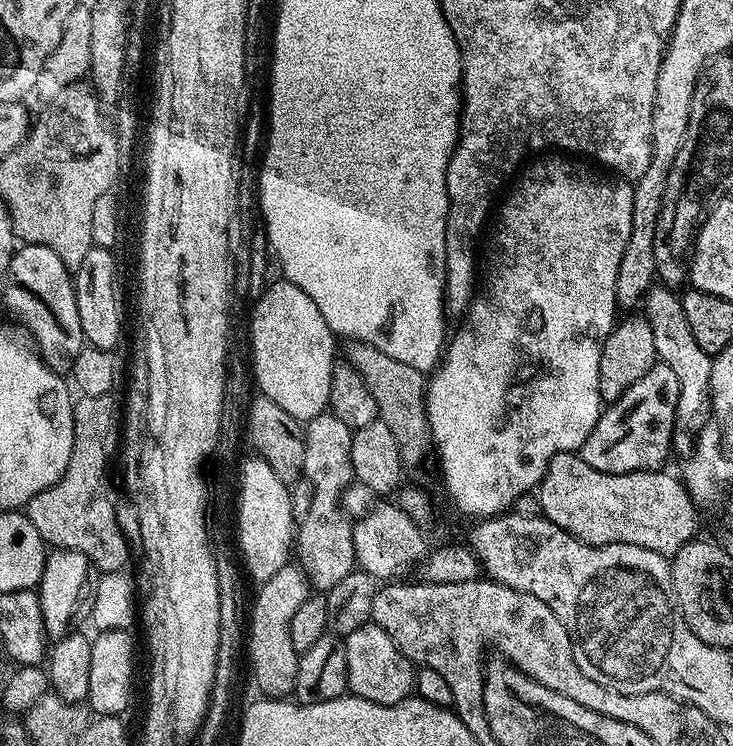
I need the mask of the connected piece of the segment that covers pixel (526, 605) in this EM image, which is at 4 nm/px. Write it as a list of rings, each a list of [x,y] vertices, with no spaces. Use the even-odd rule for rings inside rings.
[[[477,578],[475,580],[467,580],[466,582],[454,582],[453,584],[429,584],[421,582],[421,584],[400,584],[404,582],[388,582],[383,586],[377,587],[374,594],[374,606],[372,607],[371,623],[376,624],[382,630],[386,630],[386,634],[390,634],[390,638],[394,642],[394,646],[400,648],[402,655],[407,660],[415,662],[417,665],[429,668],[430,670],[438,670],[438,674],[442,674],[447,684],[450,685],[450,694],[452,700],[460,698],[462,702],[462,692],[464,686],[474,686],[478,692],[484,688],[484,665],[486,663],[486,655],[484,656],[484,647],[487,644],[493,644],[497,648],[499,655],[507,660],[509,664],[513,664],[520,671],[527,675],[536,670],[536,624],[548,624],[548,628],[552,628],[552,632],[560,632],[560,628],[556,628],[558,618],[550,610],[550,606],[546,606],[546,602],[538,602],[538,598],[534,598],[534,594],[526,594],[522,590],[514,590],[505,584],[497,584],[495,580],[487,578]]]

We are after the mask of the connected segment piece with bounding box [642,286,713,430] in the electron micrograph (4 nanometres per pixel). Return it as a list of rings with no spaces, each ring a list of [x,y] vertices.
[[[653,286],[648,289],[642,301],[642,314],[650,322],[650,330],[654,333],[654,350],[659,363],[670,366],[674,374],[678,374],[680,397],[676,419],[679,427],[700,430],[710,419],[712,387],[710,386],[710,370],[713,357],[694,339],[690,330],[690,322],[686,322],[686,310],[682,310],[682,299],[673,289],[667,286]]]

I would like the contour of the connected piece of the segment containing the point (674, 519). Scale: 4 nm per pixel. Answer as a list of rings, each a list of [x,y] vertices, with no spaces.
[[[559,452],[548,464],[546,474],[540,479],[540,508],[544,519],[554,522],[570,535],[585,540],[588,544],[633,544],[652,548],[665,558],[676,555],[676,551],[686,546],[697,535],[696,508],[688,489],[668,470],[659,472],[631,472],[630,474],[606,474],[586,466],[586,462],[576,452]]]

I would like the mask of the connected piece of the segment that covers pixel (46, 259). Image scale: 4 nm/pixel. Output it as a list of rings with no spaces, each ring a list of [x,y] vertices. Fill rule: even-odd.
[[[24,244],[17,247],[12,256],[6,280],[9,284],[4,288],[4,300],[36,339],[35,347],[44,363],[53,372],[71,373],[74,358],[78,358],[86,346],[82,322],[78,318],[73,273],[50,246]]]

